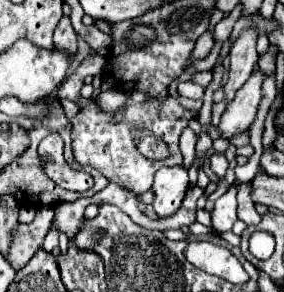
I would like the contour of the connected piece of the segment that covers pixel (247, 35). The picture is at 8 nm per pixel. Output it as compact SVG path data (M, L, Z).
M249 27L249 31L243 31L233 43L231 53L229 53L229 81L223 89L227 101L233 99L237 89L253 73L253 67L259 57L255 51L255 45L257 45L257 31L253 31L253 27Z

